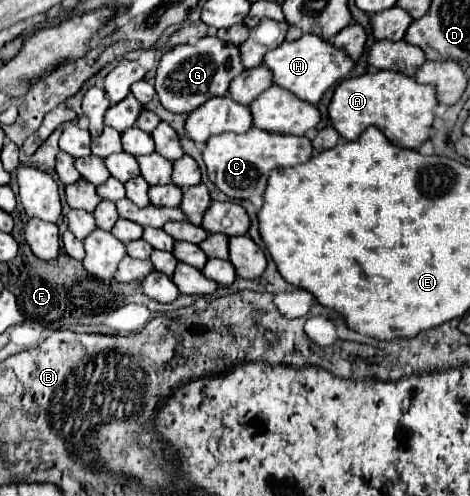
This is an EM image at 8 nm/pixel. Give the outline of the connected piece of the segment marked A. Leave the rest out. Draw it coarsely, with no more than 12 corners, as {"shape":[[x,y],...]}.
{"shape":[[396,71],[342,81],[328,119],[346,141],[430,135],[436,91]]}

